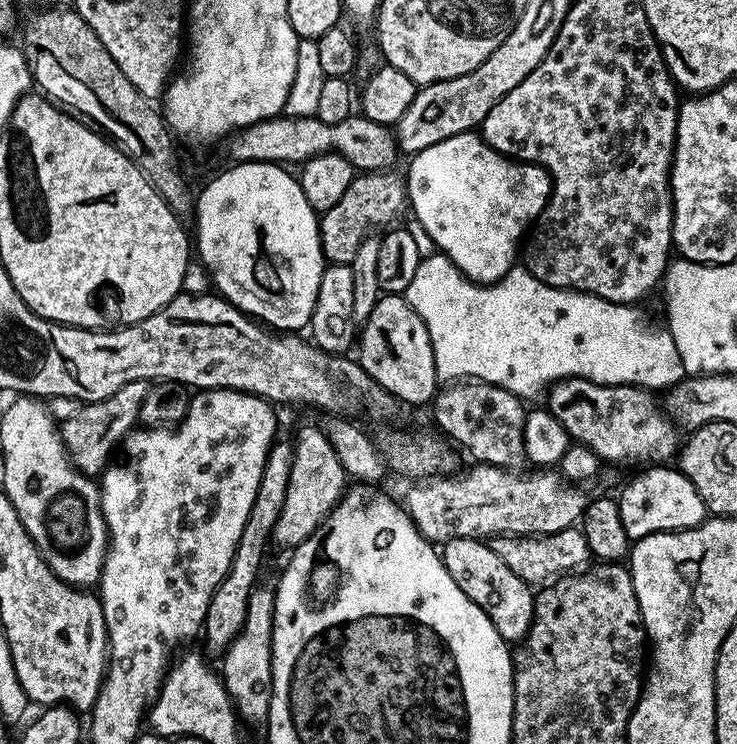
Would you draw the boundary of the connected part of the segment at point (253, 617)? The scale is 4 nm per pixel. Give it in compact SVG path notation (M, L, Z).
M255 587L247 604L246 620L221 659L221 679L237 715L252 724L263 725L268 719L270 698L273 696L272 642L275 591Z

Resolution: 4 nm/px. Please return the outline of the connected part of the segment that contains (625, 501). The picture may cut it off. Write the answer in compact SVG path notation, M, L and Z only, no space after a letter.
M650 466L641 476L636 476L618 495L620 513L622 514L622 526L626 526L626 534L629 541L635 542L646 538L650 534L659 532L681 532L684 528L698 528L706 519L706 509L698 490L675 467L672 466Z

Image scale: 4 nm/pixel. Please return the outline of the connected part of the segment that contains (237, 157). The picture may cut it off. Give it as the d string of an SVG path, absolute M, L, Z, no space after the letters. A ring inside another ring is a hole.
M281 114L233 132L227 144L228 152L233 156L231 159L236 162L300 166L315 156L337 152L352 164L353 169L361 173L391 169L392 159L398 156L398 145L393 133L385 125L374 122L363 114L348 115L344 121L335 122L334 125L327 125L316 116L294 118Z

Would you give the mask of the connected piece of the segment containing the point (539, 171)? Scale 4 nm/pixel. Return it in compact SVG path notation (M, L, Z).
M476 130L454 134L415 153L406 171L407 203L420 223L419 231L424 231L440 247L437 249L458 266L463 276L470 277L475 284L493 284L517 263L526 233L552 197L552 177L540 164L509 158L493 148L487 139L483 140L480 134Z

